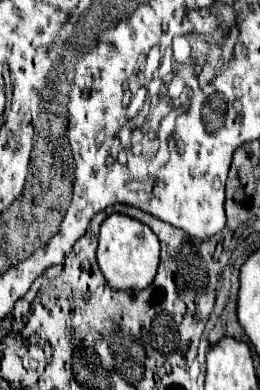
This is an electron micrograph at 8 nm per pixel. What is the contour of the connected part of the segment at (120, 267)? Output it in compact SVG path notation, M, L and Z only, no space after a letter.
M113 213L101 223L97 263L105 279L115 289L145 289L153 283L159 265L159 239L141 221L123 213Z

